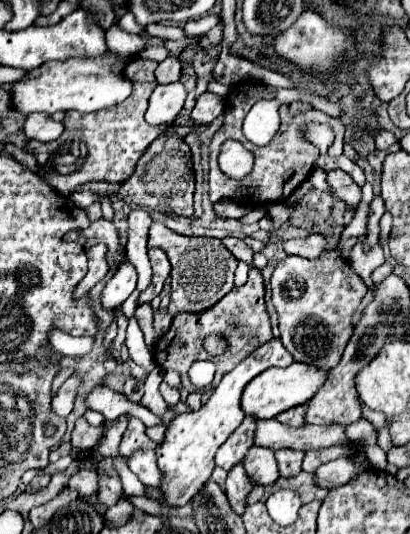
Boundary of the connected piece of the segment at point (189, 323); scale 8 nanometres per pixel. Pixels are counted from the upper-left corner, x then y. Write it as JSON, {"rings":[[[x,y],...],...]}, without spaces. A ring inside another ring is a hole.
{"rings":[[[252,269],[248,275],[248,281],[242,287],[234,287],[226,297],[222,297],[216,305],[212,305],[210,309],[204,309],[200,313],[178,313],[172,321],[172,327],[168,329],[168,333],[164,333],[158,343],[156,343],[156,363],[162,371],[174,369],[182,375],[182,385],[188,393],[192,393],[192,383],[188,379],[188,369],[190,363],[196,359],[210,359],[216,365],[216,377],[212,387],[218,385],[218,381],[222,379],[224,373],[228,373],[230,369],[234,369],[242,359],[246,359],[254,349],[258,349],[262,343],[266,343],[272,337],[272,329],[270,329],[270,317],[266,313],[266,305],[264,305],[264,279],[260,269]],[[212,333],[220,333],[226,337],[228,349],[222,355],[210,355],[204,349],[204,339]]]}

